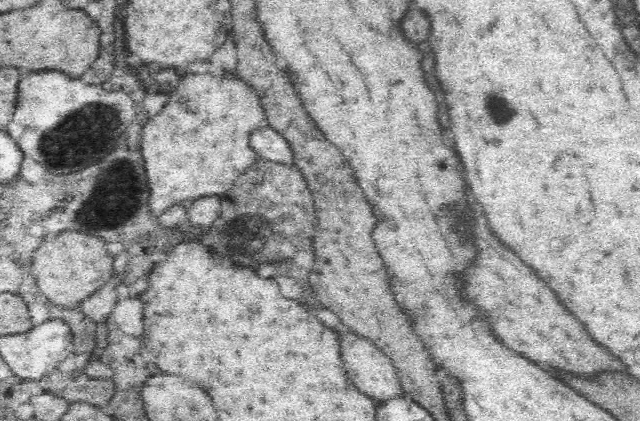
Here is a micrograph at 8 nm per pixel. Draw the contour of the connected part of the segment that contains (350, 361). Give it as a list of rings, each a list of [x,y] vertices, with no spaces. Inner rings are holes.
[[[341,333],[341,359],[343,359],[343,367],[349,375],[349,379],[355,383],[355,387],[373,398],[377,403],[387,401],[391,397],[401,397],[405,393],[397,377],[396,369],[392,364],[391,358],[387,357],[377,347],[373,347],[373,343],[365,337],[353,335],[353,333]]]

